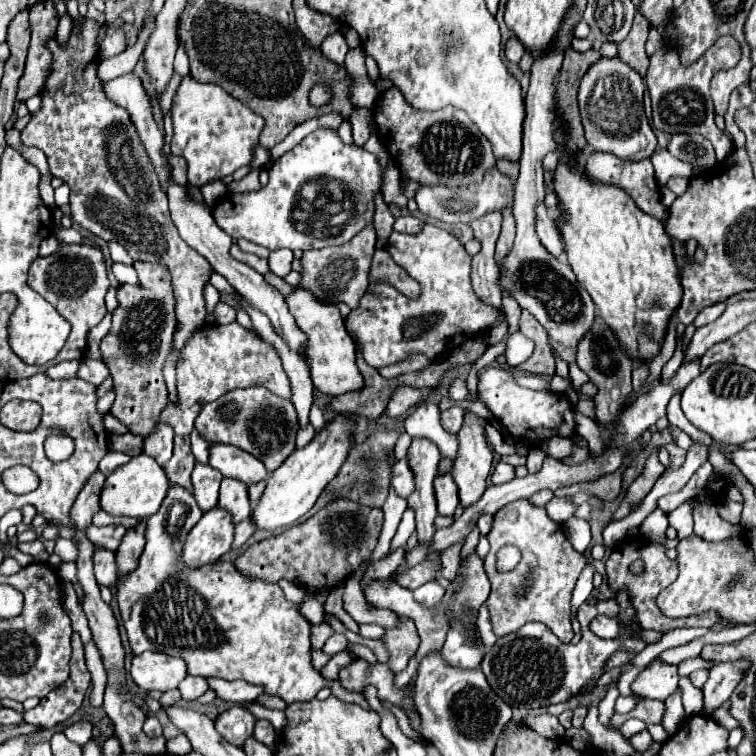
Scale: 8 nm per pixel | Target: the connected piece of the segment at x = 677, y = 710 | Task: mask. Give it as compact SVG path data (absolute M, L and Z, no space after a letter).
M680 688L674 692L674 694L670 694L668 698L666 698L666 714L664 714L664 720L662 720L662 726L668 730L668 734L674 734L674 732L678 732L678 728L682 726L682 722L684 722L684 708L682 708L682 702L680 702L680 696L682 696L682 692L680 692Z

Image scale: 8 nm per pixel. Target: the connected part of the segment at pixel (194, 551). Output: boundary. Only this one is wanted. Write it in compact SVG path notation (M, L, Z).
M214 506L212 510L204 512L200 522L190 530L182 560L190 568L200 568L204 564L216 562L222 554L226 554L234 542L234 528L232 516L228 510Z

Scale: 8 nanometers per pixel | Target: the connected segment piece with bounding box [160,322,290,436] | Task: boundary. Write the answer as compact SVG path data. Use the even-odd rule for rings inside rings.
M232 322L228 326L204 326L196 336L192 336L190 344L186 344L182 350L182 360L176 366L176 378L180 406L168 404L160 416L160 422L170 422L174 432L180 436L188 436L192 432L194 418L200 414L204 404L214 402L224 392L230 392L234 388L264 386L282 398L290 398L288 376L274 348L256 338L252 332L244 330L238 322Z

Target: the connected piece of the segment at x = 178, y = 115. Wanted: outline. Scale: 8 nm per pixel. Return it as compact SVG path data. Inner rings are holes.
M190 76L182 78L182 84L174 96L172 120L172 154L186 158L188 184L192 186L202 186L248 166L252 160L252 148L258 144L258 132L262 130L262 118L250 112L246 104L232 98L218 84L200 84Z

